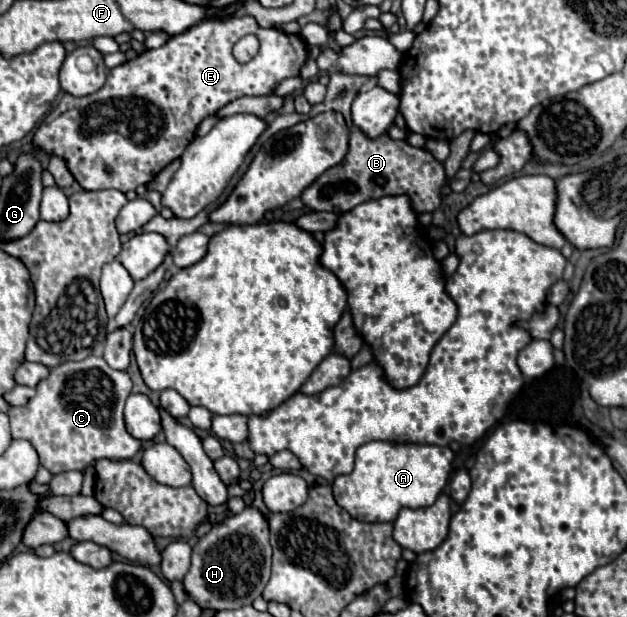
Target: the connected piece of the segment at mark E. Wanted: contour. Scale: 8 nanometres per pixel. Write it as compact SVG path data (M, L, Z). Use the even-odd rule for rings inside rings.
M240 17L240 19L230 19L230 21L204 21L204 23L196 25L196 27L190 27L186 33L180 33L180 35L170 37L162 47L158 47L158 49L148 49L148 51L144 51L142 55L138 55L136 59L126 61L126 63L122 63L122 65L110 69L110 71L108 71L108 79L106 79L106 85L104 85L100 91L96 91L96 93L92 93L92 95L86 95L86 97L64 95L62 101L60 101L60 107L56 105L56 109L50 111L50 113L46 115L46 119L42 121L42 125L38 127L38 131L36 131L36 135L34 135L34 145L36 145L38 149L44 149L44 151L48 151L48 153L54 153L54 155L64 157L64 161L66 161L68 169L72 171L72 175L76 177L76 181L78 181L84 189L88 189L88 191L98 191L98 189L118 189L118 191L122 191L122 193L134 191L138 185L144 185L144 183L152 181L166 165L170 165L174 159L178 159L178 157L184 153L184 149L188 147L188 143L194 139L196 127L200 125L202 119L206 119L208 115L214 115L222 105L226 105L226 103L230 103L230 101L234 101L234 99L238 99L238 97L244 97L244 95L270 95L278 81L288 79L288 77L298 77L300 67L306 63L306 59L308 59L308 51L306 51L306 43L304 43L302 37L298 37L298 35L286 35L284 31L274 29L274 27L272 27L272 29L262 29L262 27L256 25L256 19L254 19L254 17ZM248 33L254 33L254 35L258 37L258 41L260 41L260 51L256 53L254 59L250 59L248 63L242 65L242 63L238 63L238 61L234 59L232 47L234 47L234 43L236 43L238 39L242 39L242 37L248 35ZM106 167L112 169L110 175L106 173Z

